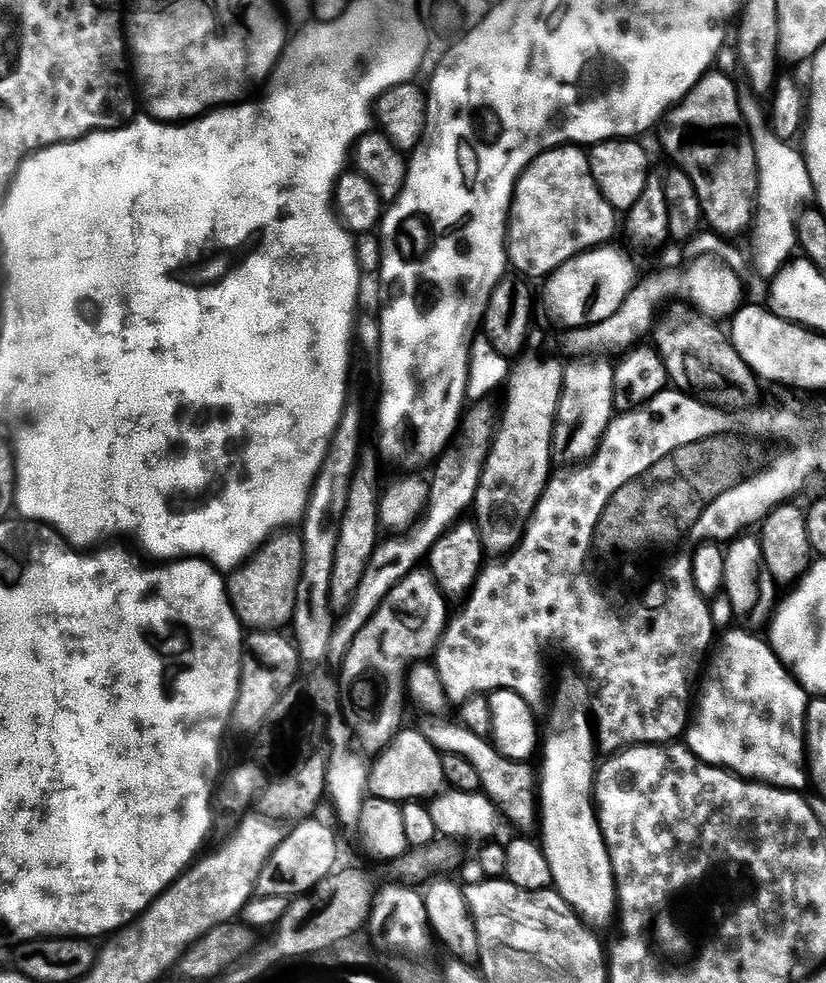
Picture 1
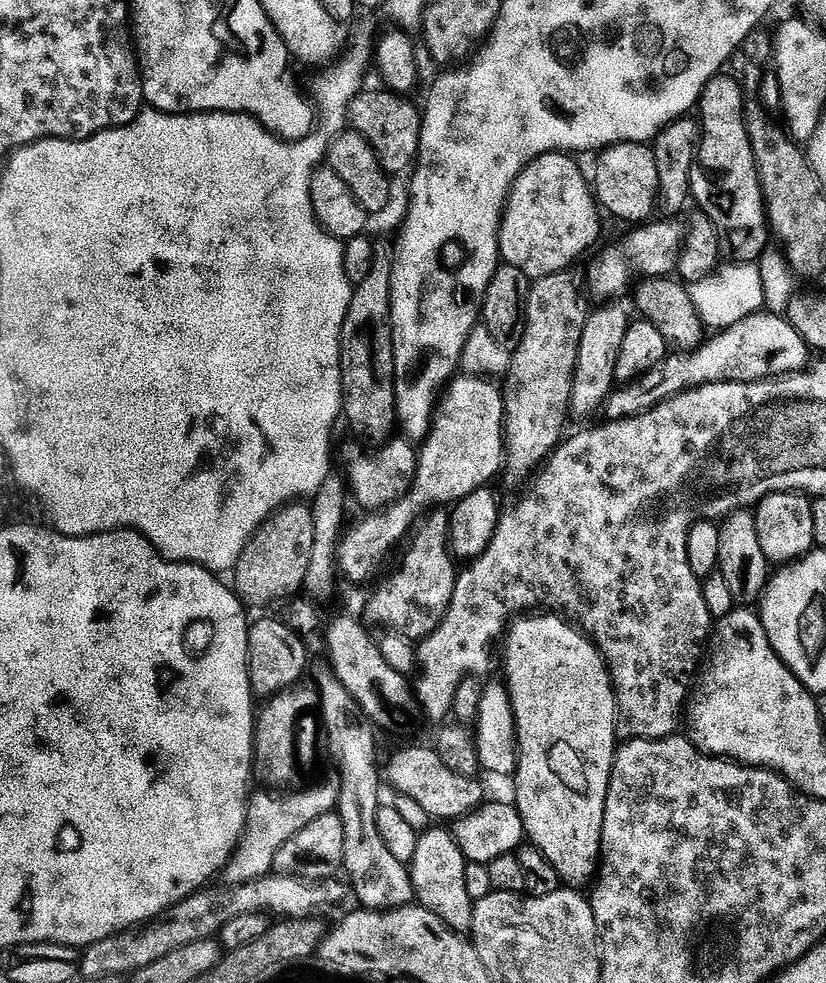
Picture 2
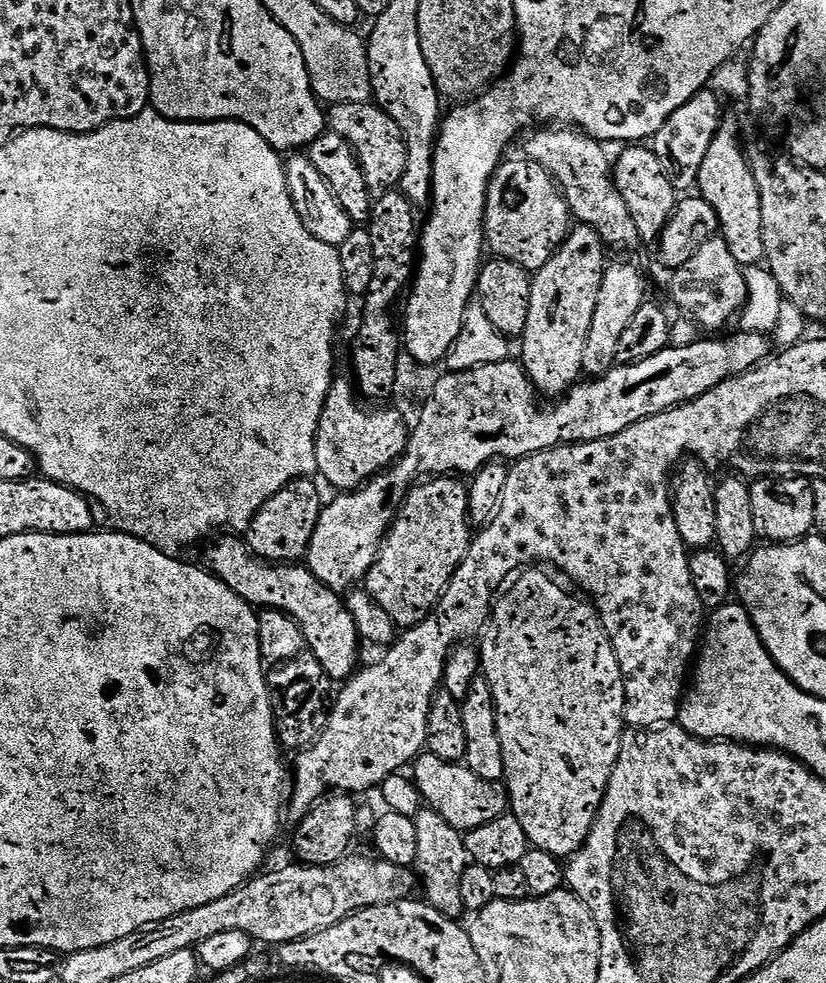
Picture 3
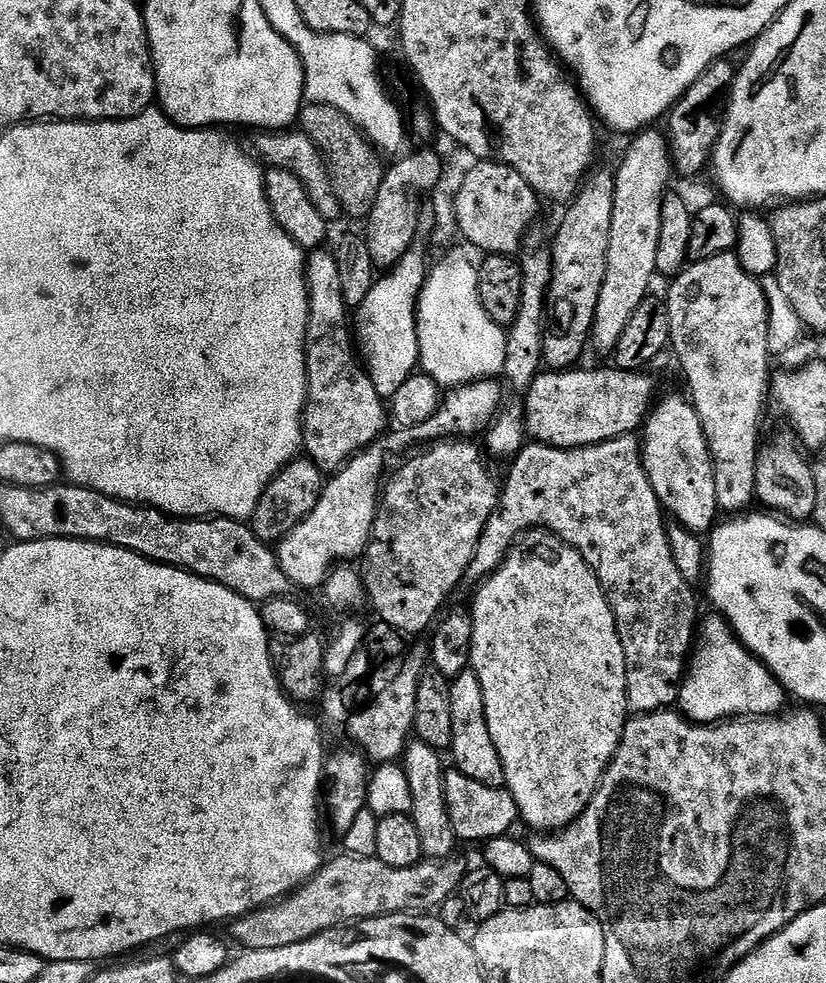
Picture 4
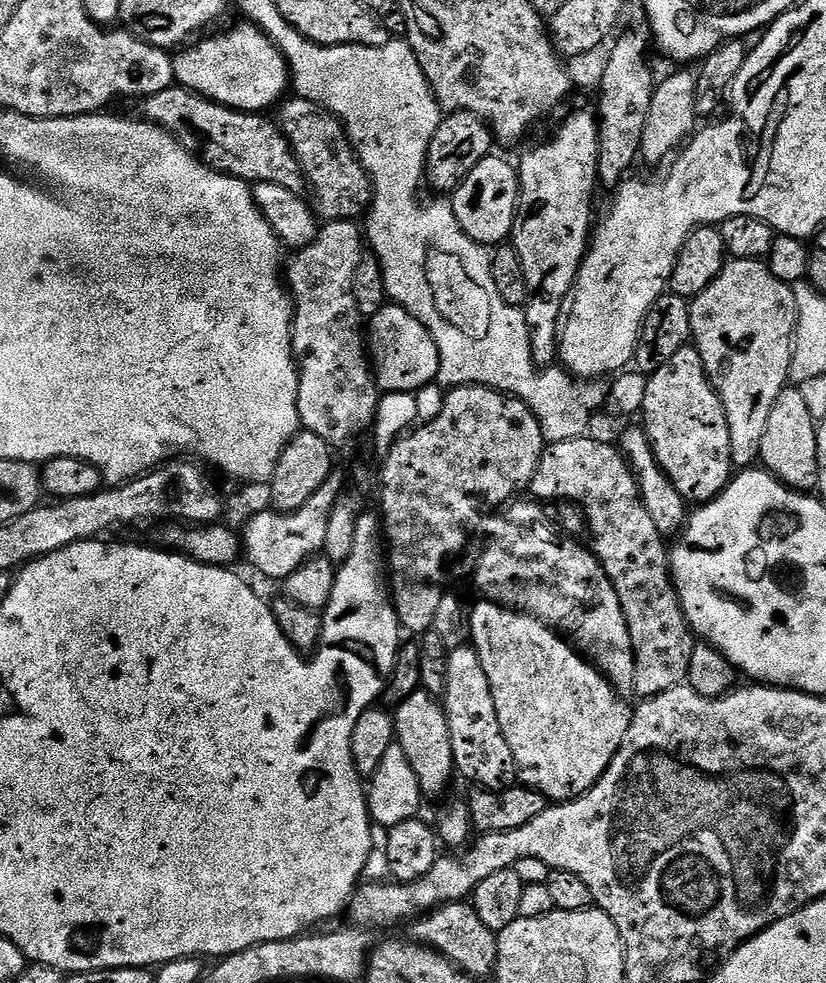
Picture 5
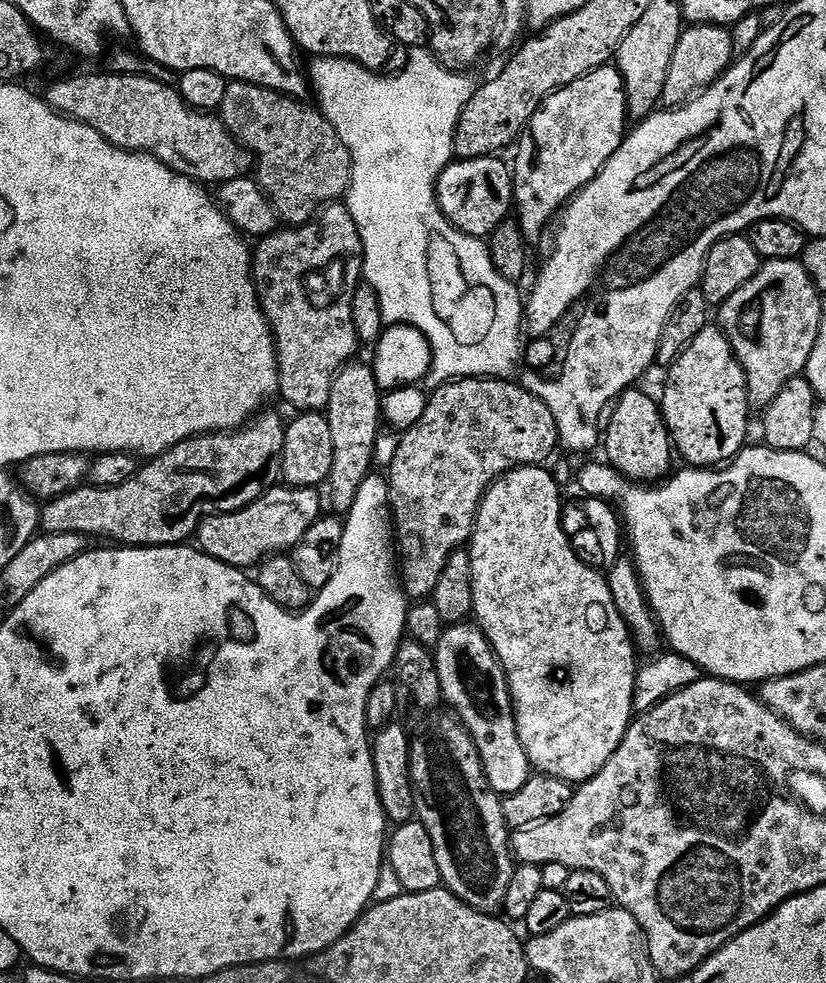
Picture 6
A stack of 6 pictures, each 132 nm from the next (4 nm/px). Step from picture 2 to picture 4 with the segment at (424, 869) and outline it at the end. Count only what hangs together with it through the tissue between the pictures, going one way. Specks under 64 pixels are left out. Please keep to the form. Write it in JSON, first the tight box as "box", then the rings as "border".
{"box":[402,738,458,860],"border":[[[416,738],[409,743],[402,757],[402,767],[406,778],[410,778],[410,792],[412,794],[413,822],[418,826],[418,834],[422,837],[422,850],[425,857],[442,860],[453,855],[458,847],[456,831],[448,817],[448,793],[444,791],[444,773],[446,765],[439,751],[427,741]]]}

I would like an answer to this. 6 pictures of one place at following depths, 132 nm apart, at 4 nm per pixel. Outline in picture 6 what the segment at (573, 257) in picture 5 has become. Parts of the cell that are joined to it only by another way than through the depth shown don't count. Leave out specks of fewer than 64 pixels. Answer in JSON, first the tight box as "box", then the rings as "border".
{"box":[510,66,629,242],"border":[[[614,66],[596,68],[544,99],[530,118],[524,149],[510,168],[514,219],[525,240],[535,242],[548,223],[550,228],[562,209],[603,170],[624,141],[629,124],[626,86]]]}

